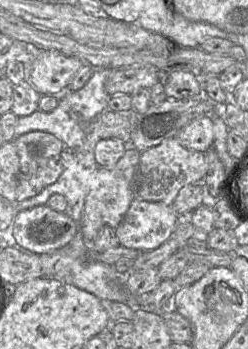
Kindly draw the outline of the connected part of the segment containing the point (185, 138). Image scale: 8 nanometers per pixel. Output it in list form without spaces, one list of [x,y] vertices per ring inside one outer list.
[[[201,116],[188,123],[177,135],[176,139],[186,148],[207,152],[214,142],[214,117]]]

